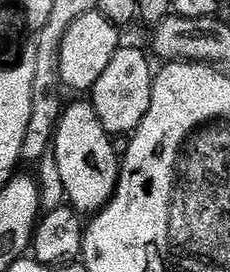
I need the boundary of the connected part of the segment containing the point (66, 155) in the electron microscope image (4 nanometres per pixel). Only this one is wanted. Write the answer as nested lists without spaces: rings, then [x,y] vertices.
[[[67,103],[62,110],[58,129],[54,132],[52,154],[64,178],[64,190],[69,207],[79,214],[97,214],[114,197],[118,189],[120,157],[108,130],[100,126],[93,103]]]

